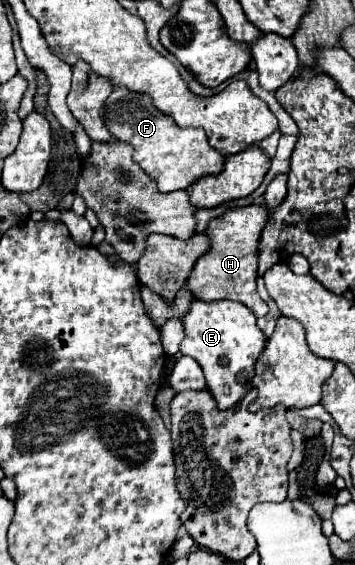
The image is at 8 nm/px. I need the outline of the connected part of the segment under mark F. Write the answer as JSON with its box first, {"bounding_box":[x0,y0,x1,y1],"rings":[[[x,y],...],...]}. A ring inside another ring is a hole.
{"bounding_box":[101,87,223,193],"rings":[[[115,87],[101,107],[101,119],[115,139],[133,145],[133,161],[139,163],[139,167],[163,193],[187,189],[201,175],[219,173],[223,167],[223,155],[207,143],[205,131],[177,127],[169,115],[153,107],[147,95],[131,93],[125,87]]]}

